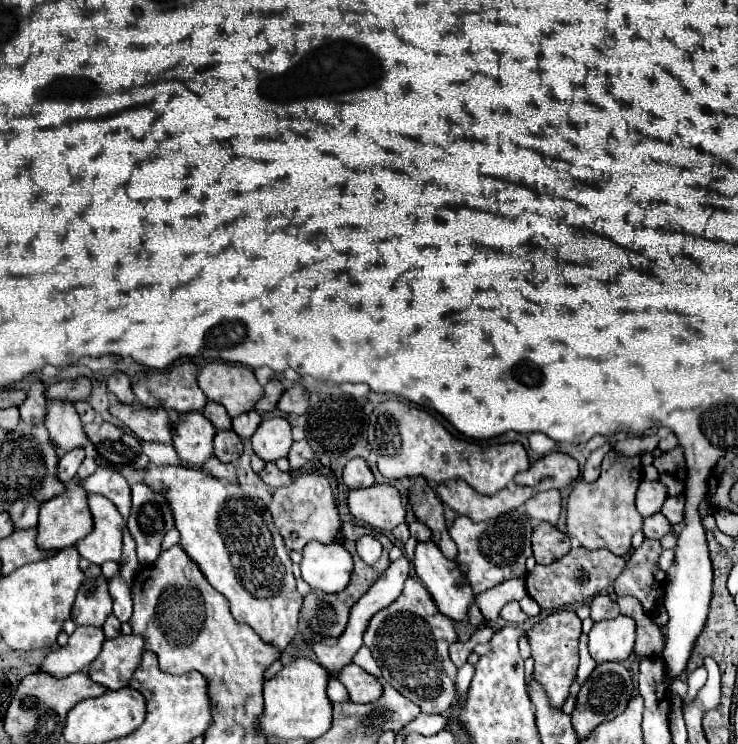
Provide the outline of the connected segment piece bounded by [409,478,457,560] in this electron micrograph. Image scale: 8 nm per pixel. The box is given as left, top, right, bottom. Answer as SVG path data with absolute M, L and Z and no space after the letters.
M411 478L409 482L411 482L409 504L413 506L417 520L431 528L433 532L431 540L439 546L445 558L457 560L457 546L451 540L445 526L445 518L443 518L443 502L437 498L435 490L431 490L423 478Z

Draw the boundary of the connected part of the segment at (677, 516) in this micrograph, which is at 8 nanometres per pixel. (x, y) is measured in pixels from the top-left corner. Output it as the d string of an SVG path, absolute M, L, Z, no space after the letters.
M673 496L665 500L661 514L675 526L683 520L683 510L685 510L685 496Z

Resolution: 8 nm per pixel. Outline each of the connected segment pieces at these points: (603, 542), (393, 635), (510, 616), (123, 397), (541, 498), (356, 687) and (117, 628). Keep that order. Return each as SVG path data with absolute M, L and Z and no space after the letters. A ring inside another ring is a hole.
M609 450L601 464L601 476L591 484L581 480L573 486L573 492L567 500L567 534L575 536L581 542L581 546L585 546L589 550L605 548L605 550L613 552L615 556L627 556L631 552L631 536L643 528L643 516L635 508L635 492L637 492L641 478L643 478L643 474L641 474L639 456L623 456L617 450Z
M407 578L401 596L387 608L379 610L363 634L363 644L381 666L383 678L405 698L413 700L421 712L429 714L445 712L457 698L453 684L457 668L447 652L455 640L455 622L437 610L429 592L417 578ZM409 658L413 658L413 662L409 662Z
M511 602L507 606L503 606L503 610L499 612L499 616L509 622L509 624L523 624L529 620L529 616L519 608L519 602Z
M115 372L115 374L109 378L107 390L113 392L121 404L133 404L133 402L135 402L135 394L133 394L133 390L131 390L129 376L123 374L123 372Z
M547 490L547 492L535 492L531 500L525 504L525 514L531 520L537 522L549 522L557 524L559 514L561 514L561 496L557 490Z
M347 664L339 674L337 680L347 688L349 700L367 704L371 700L377 700L381 696L381 684L375 676L363 672L357 664Z
M109 614L107 620L105 620L105 624L103 624L105 638L115 638L115 636L119 636L119 632L121 632L121 622L113 614Z

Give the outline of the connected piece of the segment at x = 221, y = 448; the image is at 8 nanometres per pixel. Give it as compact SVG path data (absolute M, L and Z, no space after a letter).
M219 430L215 434L215 456L221 462L235 462L243 454L243 442L233 430Z

